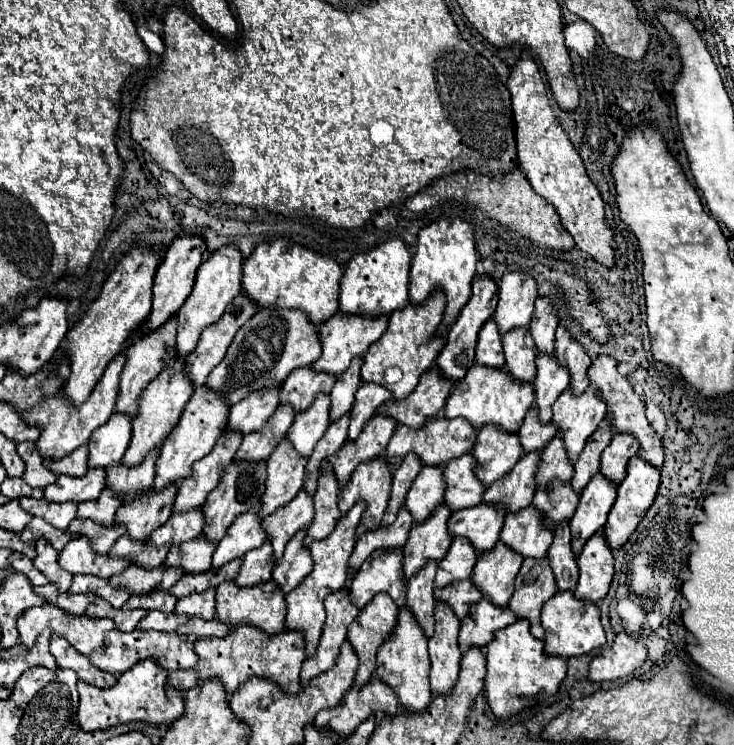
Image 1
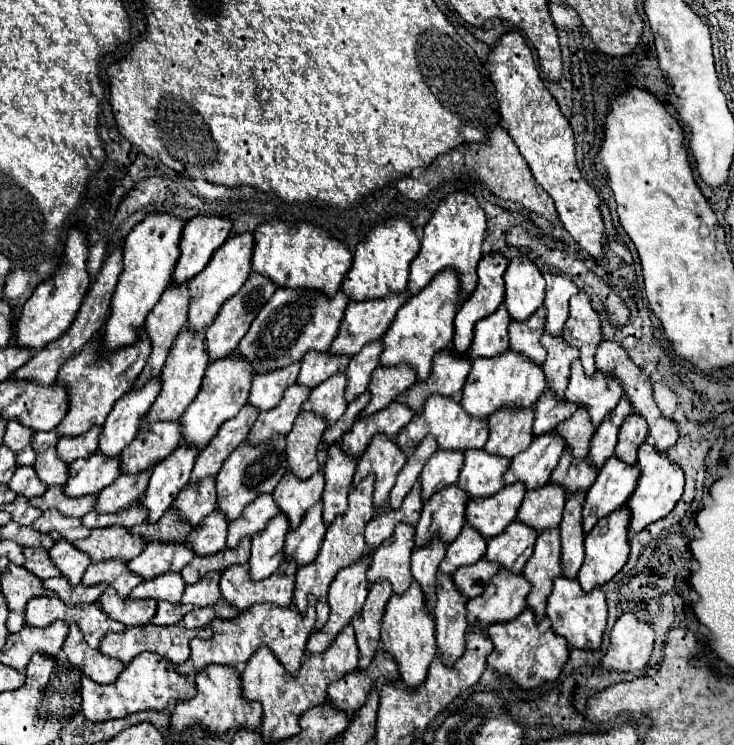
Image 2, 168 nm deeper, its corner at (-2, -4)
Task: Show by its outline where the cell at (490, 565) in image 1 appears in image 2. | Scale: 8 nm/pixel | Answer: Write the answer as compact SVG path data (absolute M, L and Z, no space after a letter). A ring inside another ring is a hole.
M513 521L511 527L507 527L501 535L491 537L487 541L485 559L491 563L497 563L501 569L521 575L523 565L533 553L535 539L537 535L535 531L531 531L531 527L525 527L523 523Z

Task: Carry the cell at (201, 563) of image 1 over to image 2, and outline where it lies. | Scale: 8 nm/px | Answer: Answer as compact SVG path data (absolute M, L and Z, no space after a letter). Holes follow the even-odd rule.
M213 511L211 515L207 515L207 519L203 519L199 527L189 531L183 545L189 547L197 557L207 557L225 549L225 537L227 521L219 511Z

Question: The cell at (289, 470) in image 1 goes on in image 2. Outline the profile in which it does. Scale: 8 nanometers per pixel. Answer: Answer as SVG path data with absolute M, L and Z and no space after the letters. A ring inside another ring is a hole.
M303 413L297 417L293 431L287 435L287 473L297 475L299 479L307 479L319 471L317 465L317 445L321 443L321 435L325 431L325 423L319 415Z

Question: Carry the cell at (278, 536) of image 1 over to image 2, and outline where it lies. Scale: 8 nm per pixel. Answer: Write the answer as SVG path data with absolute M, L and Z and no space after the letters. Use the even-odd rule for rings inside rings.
M315 473L313 477L301 481L295 475L285 475L279 485L273 491L273 499L277 503L277 507L281 509L281 513L287 517L289 521L289 531L297 529L307 513L309 507L313 507L315 503L321 501L321 493L323 493L323 473Z

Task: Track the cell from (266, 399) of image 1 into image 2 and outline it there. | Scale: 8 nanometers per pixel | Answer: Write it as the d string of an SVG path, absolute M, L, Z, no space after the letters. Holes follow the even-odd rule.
M293 363L291 367L285 367L279 371L255 375L253 383L251 383L249 403L257 411L275 409L275 405L281 403L285 389L297 381L297 375L299 375L299 363Z

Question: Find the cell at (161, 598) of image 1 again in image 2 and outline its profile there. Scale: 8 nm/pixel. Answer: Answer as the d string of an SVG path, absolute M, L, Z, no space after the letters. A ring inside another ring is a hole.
M165 573L165 575L159 575L151 581L143 581L139 583L129 599L155 599L155 601L167 601L167 603L179 603L181 601L181 595L185 591L185 583L181 579L179 573Z

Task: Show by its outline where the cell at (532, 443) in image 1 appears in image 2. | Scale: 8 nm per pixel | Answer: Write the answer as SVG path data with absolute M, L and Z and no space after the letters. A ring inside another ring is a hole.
M547 389L541 397L539 403L535 403L535 421L533 421L533 435L545 435L551 433L561 421L567 421L573 413L577 411L575 403L559 401L555 395Z

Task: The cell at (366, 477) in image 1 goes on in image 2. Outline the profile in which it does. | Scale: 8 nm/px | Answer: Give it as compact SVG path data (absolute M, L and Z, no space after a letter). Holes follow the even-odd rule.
M375 435L367 451L357 461L357 471L353 477L353 487L357 487L367 475L375 477L375 513L381 511L389 499L389 491L395 485L395 479L405 465L403 451L385 435Z

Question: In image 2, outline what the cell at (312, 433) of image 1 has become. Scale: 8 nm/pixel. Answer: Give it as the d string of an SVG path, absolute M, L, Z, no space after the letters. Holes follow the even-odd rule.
M345 373L333 375L331 379L323 381L315 391L311 391L309 399L303 403L303 411L311 411L315 415L321 415L325 425L333 425L347 409L347 401L343 397L345 391Z

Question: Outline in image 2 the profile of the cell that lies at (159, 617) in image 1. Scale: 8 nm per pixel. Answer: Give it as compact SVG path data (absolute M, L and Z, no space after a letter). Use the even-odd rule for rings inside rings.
M159 601L157 603L157 613L155 617L151 619L153 625L175 625L175 623L181 623L183 621L183 615L191 611L191 607L187 605L171 605L171 603L165 603L165 601Z

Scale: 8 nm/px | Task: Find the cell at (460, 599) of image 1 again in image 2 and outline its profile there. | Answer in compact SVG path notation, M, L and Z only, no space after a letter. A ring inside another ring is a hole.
M479 559L479 563L473 563L471 567L461 567L453 575L453 583L457 591L463 593L463 597L471 599L485 591L489 581L495 577L499 567L495 563L489 563L485 559Z

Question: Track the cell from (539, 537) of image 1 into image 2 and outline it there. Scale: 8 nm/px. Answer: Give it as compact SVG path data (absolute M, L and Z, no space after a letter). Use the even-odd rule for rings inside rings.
M543 485L535 491L527 491L523 505L519 507L517 519L527 527L543 533L545 529L555 529L561 523L561 513L565 505L565 493L559 485Z

